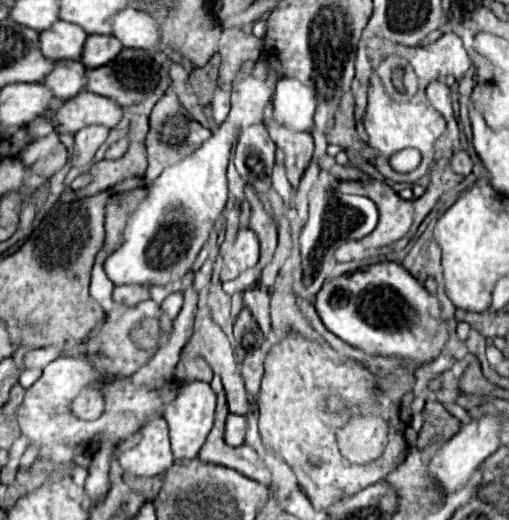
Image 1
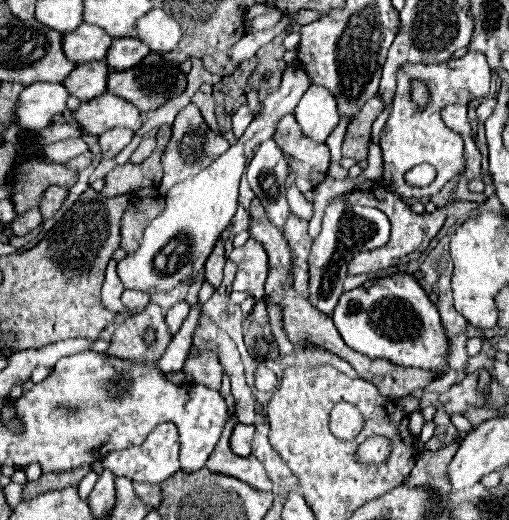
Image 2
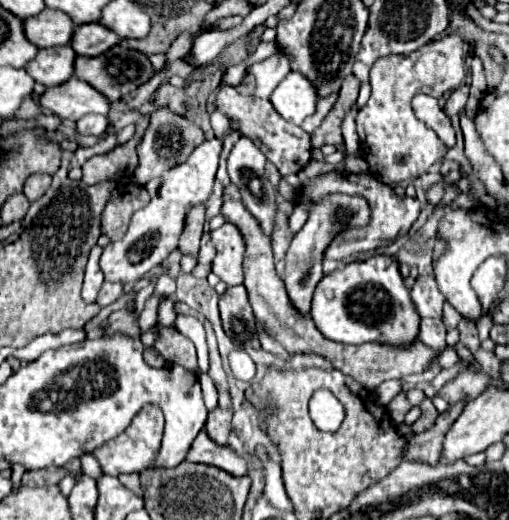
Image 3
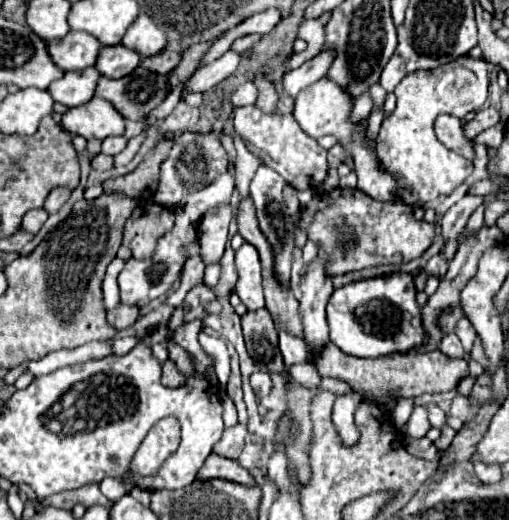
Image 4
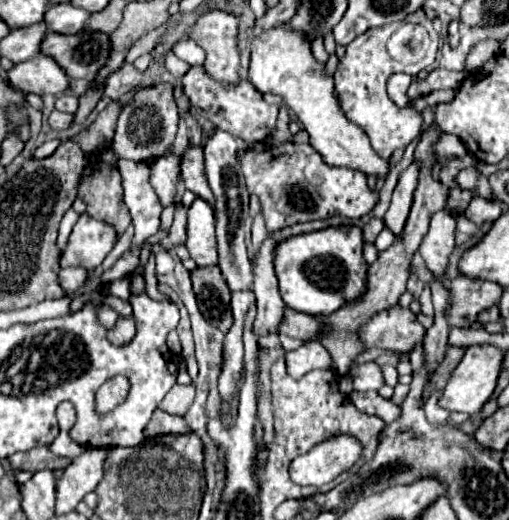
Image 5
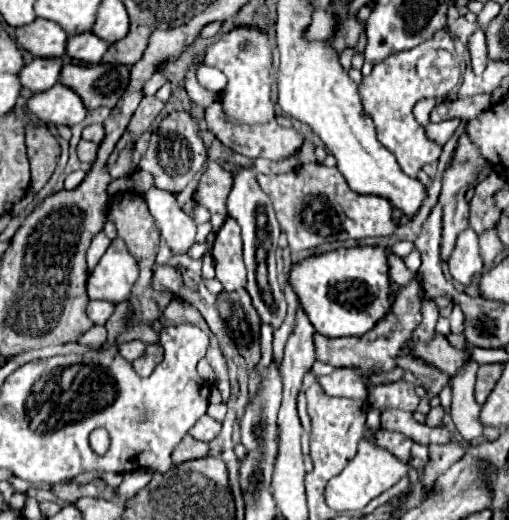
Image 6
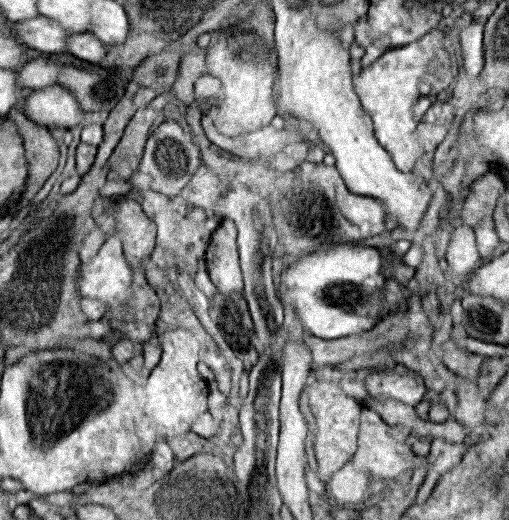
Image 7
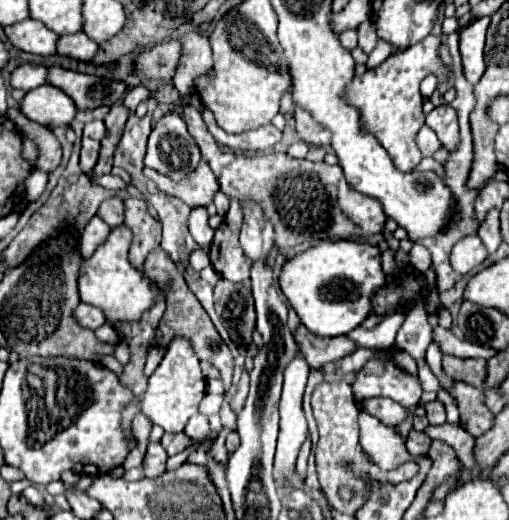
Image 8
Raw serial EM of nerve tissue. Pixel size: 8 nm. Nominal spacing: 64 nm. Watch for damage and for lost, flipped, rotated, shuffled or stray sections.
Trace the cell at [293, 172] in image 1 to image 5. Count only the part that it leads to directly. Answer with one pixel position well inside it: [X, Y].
[241, 109]

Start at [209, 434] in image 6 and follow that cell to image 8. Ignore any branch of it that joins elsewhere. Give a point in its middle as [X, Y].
[199, 429]

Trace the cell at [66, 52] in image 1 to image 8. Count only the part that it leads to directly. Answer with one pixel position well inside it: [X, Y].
[32, 37]

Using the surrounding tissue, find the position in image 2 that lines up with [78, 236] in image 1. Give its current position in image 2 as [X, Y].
[96, 236]

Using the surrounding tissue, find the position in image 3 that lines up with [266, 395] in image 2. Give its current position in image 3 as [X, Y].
[245, 383]

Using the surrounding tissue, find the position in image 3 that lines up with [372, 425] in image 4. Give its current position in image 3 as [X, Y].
[353, 407]

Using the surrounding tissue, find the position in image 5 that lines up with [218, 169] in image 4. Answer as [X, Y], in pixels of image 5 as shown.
[171, 127]

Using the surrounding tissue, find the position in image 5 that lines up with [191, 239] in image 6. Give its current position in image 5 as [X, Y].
[162, 212]

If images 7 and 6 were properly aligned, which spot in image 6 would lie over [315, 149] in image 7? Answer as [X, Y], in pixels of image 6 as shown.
[316, 149]

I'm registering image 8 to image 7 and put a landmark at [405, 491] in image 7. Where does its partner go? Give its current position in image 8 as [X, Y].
[403, 495]

